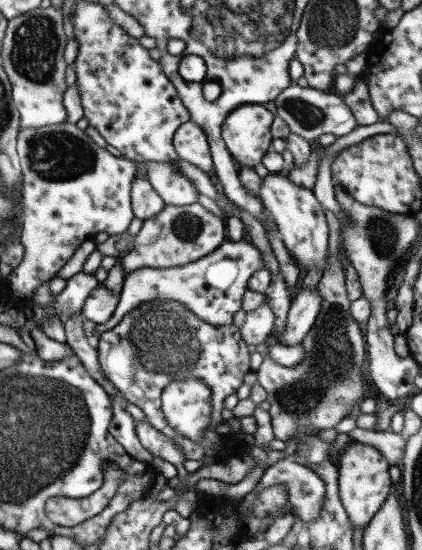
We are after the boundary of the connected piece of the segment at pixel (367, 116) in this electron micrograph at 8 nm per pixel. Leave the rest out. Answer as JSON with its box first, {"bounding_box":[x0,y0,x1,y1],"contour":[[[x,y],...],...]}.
{"bounding_box":[340,77,381,126],"contour":[[[358,77],[350,91],[340,94],[340,99],[349,107],[357,125],[370,126],[381,121],[370,103],[365,83]]]}

